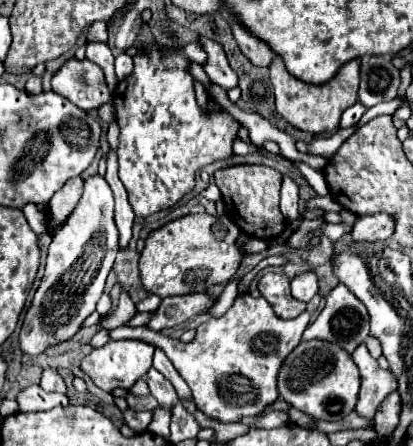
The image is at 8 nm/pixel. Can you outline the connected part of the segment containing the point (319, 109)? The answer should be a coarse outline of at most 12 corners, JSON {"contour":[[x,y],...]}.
{"contour":[[275,54],[277,112],[295,128],[339,128],[357,102],[359,58],[325,84],[289,74]]}

